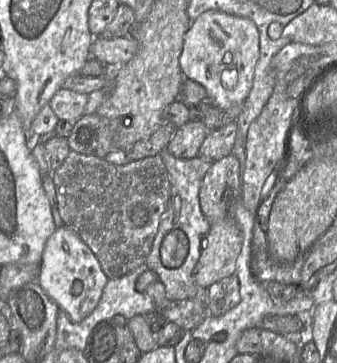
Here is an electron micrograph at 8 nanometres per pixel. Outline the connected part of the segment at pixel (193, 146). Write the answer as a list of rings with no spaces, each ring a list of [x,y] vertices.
[[[192,118],[175,129],[166,149],[178,158],[196,157],[209,132],[210,129],[203,122]]]

